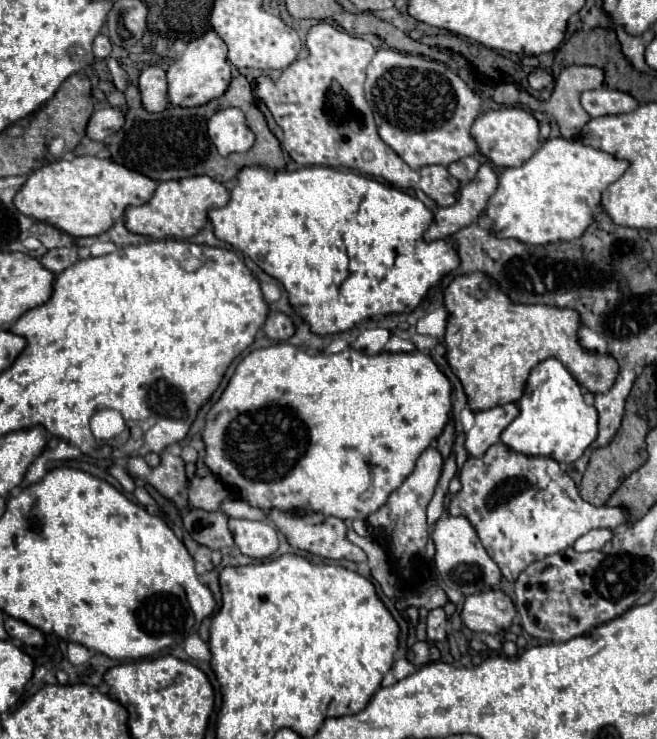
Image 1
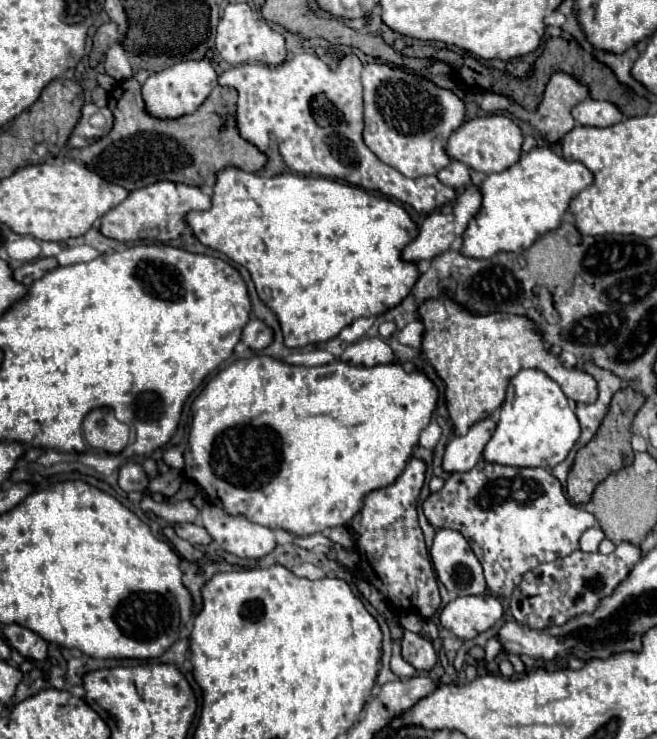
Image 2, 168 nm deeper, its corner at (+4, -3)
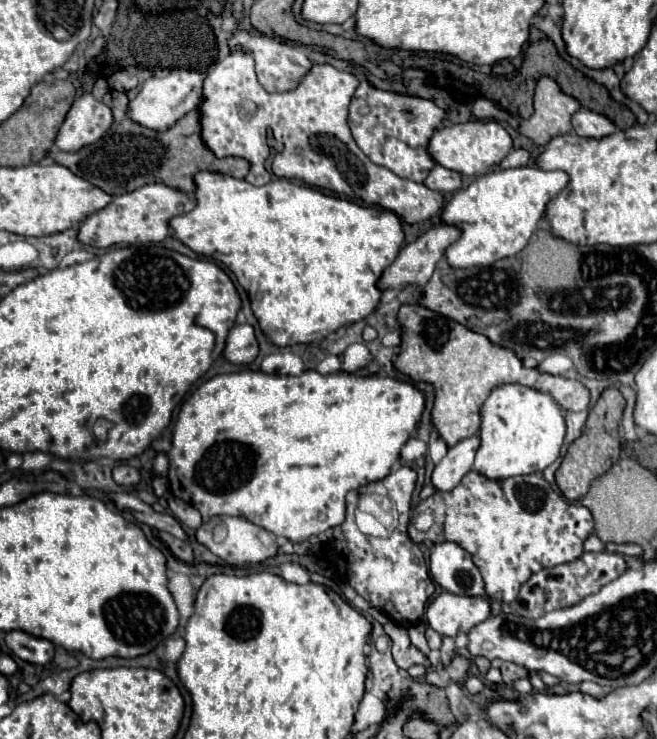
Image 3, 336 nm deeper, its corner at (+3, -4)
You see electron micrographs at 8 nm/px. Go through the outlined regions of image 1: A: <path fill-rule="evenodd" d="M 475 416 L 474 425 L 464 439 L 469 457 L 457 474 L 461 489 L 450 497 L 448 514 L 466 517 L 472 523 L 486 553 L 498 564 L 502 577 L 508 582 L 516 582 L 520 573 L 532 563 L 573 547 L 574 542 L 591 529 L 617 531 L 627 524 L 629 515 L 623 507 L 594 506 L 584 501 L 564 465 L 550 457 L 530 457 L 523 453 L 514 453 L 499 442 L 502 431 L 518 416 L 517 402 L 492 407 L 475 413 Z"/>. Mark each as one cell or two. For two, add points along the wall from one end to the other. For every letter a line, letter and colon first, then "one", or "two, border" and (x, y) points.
A: two, border (498, 442), (496, 441), (478, 457), (469, 456)

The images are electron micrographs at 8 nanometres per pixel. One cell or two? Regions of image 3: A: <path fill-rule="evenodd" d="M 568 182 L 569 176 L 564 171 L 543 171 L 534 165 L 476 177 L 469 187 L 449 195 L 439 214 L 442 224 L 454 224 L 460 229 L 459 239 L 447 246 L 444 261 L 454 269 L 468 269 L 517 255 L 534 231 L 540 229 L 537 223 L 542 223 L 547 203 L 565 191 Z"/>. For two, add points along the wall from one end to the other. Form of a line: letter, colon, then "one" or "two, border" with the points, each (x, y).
A: one

